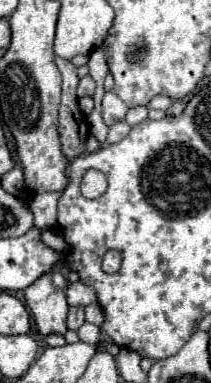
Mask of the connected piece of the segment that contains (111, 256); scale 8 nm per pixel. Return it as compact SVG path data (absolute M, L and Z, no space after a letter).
M109 250L103 260L103 270L105 272L117 272L121 266L121 254L117 250Z

